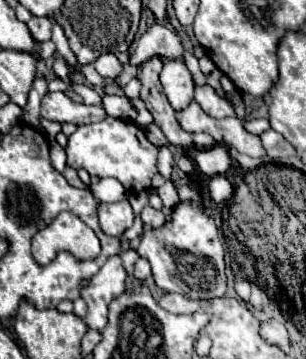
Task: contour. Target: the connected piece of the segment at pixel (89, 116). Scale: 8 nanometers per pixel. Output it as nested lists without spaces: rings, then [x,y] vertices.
[[[47,92],[41,100],[41,118],[53,120],[53,122],[69,122],[75,126],[89,124],[89,122],[99,122],[107,114],[103,106],[87,106],[87,104],[77,104],[73,102],[67,94],[63,92]]]

